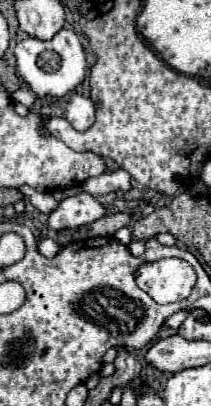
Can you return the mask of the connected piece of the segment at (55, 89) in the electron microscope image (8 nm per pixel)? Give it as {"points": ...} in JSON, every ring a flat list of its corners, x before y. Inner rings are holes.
{"points":[[62,29,58,31,50,41,40,41,40,39,34,39,34,37,28,37,24,41,18,41,16,43,16,69,18,69,18,77,28,83,28,87,38,95,38,97,64,97,66,93,74,91,82,81,84,81,84,75,86,75,86,55,84,55,84,49,82,49,82,43,78,39,78,35,72,31,72,29],[44,53,56,53,58,57,58,63,56,67,42,67,40,65,40,59]]}

